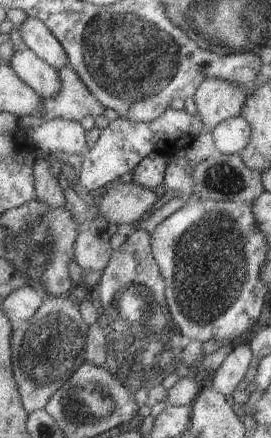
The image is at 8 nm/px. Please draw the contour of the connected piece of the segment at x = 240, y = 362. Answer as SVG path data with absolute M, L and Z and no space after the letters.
M249 343L235 347L217 368L213 388L225 397L233 395L237 388L243 386L245 374L253 357Z

